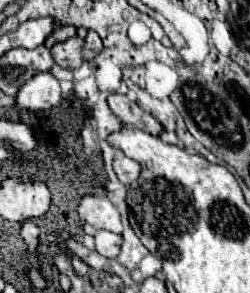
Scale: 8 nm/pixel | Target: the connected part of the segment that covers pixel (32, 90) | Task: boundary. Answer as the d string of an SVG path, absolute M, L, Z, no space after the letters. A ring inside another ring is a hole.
M37 73L31 81L21 87L17 93L17 103L31 111L45 111L55 107L61 101L61 87L59 81L49 73Z

